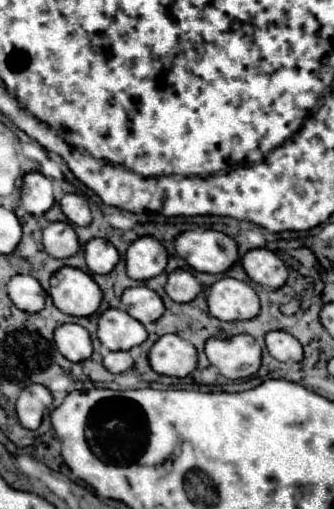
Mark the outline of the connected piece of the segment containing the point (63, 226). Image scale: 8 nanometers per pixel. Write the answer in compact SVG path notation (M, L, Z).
M49 223L43 229L43 249L55 259L73 257L79 251L77 233L69 223Z

